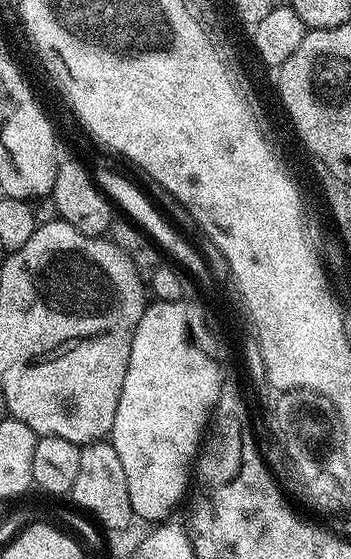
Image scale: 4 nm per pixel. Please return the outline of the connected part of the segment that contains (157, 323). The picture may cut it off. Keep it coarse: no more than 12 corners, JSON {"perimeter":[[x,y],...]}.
{"perimeter":[[145,307],[110,433],[132,511],[185,499],[221,365]]}

